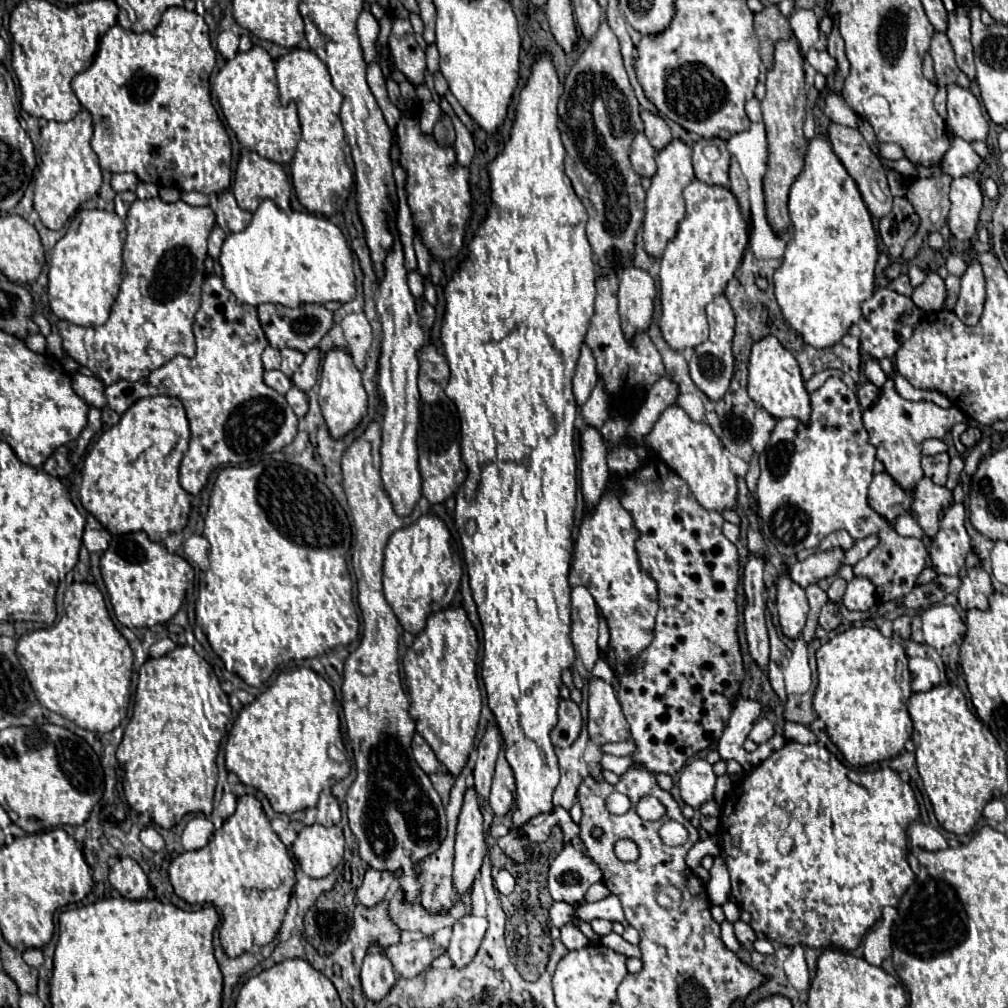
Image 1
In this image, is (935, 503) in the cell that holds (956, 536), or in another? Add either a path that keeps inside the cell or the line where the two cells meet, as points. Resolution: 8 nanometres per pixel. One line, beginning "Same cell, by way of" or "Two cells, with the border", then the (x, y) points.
Two cells, with the border (930, 540), (938, 534), (942, 514), (953, 502)

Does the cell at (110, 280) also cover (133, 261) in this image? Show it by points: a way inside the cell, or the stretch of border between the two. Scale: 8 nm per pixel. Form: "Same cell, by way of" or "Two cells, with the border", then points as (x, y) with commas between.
Two cells, with the border (56, 321), (64, 320), (82, 327), (95, 327), (106, 323), (123, 281), (122, 256), (127, 237), (124, 220)

